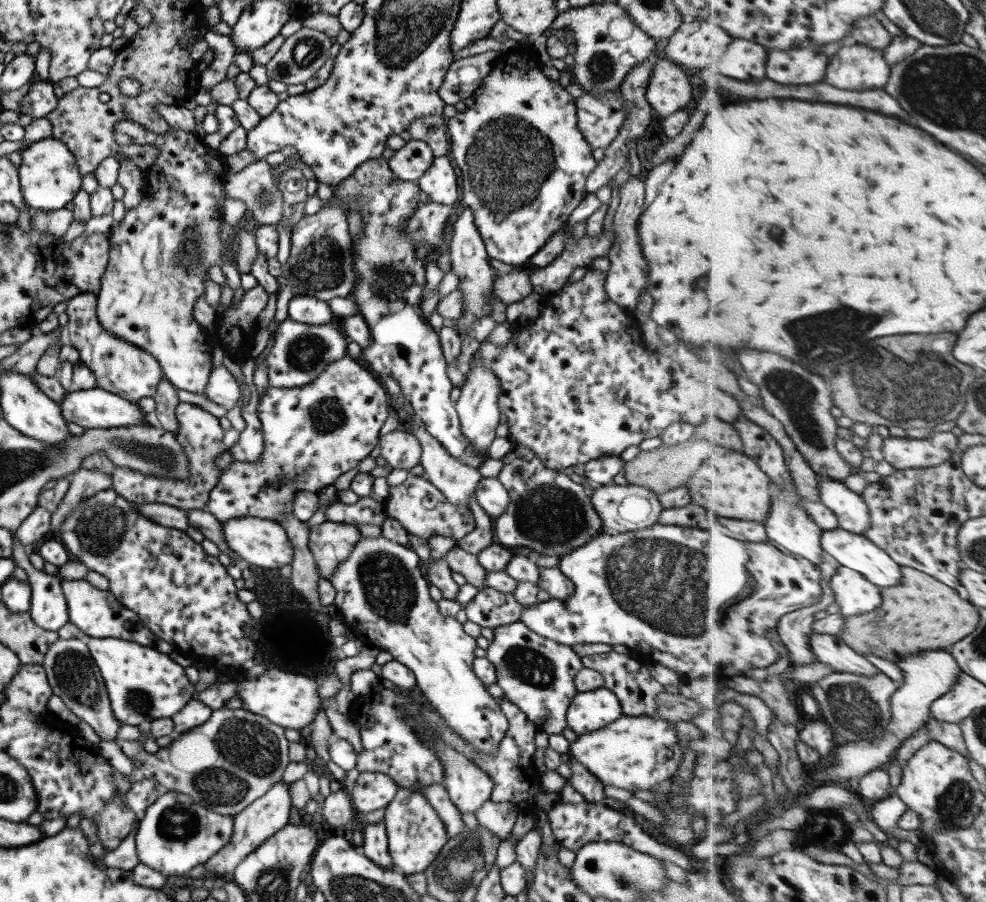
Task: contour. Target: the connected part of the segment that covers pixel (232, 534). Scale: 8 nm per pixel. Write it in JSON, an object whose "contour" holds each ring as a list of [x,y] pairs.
{"contour":[[[251,516],[237,517],[221,522],[221,532],[225,538],[225,547],[237,558],[245,560],[247,564],[263,569],[279,569],[284,564],[291,564],[293,556],[287,534],[274,520]]]}

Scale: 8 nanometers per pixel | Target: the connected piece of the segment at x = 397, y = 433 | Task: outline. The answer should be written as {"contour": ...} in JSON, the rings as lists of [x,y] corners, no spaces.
{"contour":[[[402,427],[378,436],[379,454],[393,469],[407,469],[418,464],[419,441]]]}

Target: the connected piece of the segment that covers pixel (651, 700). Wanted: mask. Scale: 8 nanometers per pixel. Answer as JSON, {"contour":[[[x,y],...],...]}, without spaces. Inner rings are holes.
{"contour":[[[613,650],[601,654],[593,654],[581,657],[581,664],[603,676],[603,687],[611,690],[619,701],[621,712],[627,716],[654,716],[657,710],[655,695],[661,693],[664,687],[657,683],[644,669],[642,661],[637,661],[625,654],[619,654]]]}

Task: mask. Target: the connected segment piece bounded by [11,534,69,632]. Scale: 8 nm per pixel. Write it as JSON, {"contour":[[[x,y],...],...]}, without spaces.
{"contour":[[[12,534],[11,558],[27,574],[30,585],[28,614],[35,626],[51,632],[59,630],[69,620],[61,581],[32,566],[15,534]]]}

